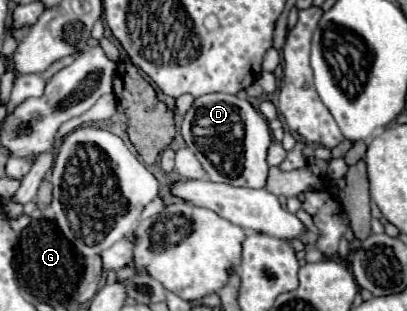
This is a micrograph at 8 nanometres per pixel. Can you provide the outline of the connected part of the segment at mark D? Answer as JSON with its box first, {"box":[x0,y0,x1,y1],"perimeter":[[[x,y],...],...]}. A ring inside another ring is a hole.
{"box":[181,94,271,188],"perimeter":[[[205,94],[195,98],[193,106],[183,116],[181,134],[187,148],[197,156],[209,180],[227,182],[231,186],[265,188],[267,180],[267,148],[271,144],[271,130],[263,114],[253,108],[247,98],[231,94]]]}

